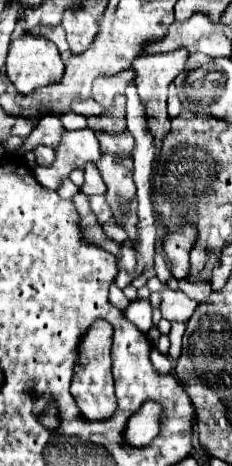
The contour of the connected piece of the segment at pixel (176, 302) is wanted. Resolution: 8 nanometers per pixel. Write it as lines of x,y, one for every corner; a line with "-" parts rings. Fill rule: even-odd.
157,277
150,278
146,284
148,289
156,290
162,294
162,316
170,322
188,322
190,316
194,314
198,302
190,300
184,292
174,292
170,288
166,288

